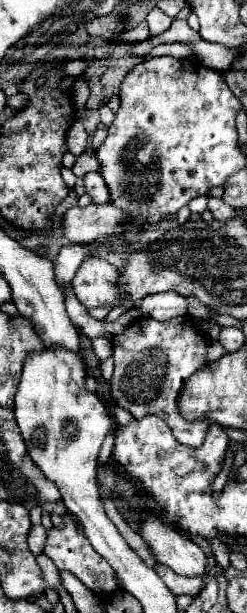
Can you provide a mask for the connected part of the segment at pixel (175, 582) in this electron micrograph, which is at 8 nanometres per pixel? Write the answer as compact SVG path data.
M165 565L155 567L157 575L163 579L163 583L175 593L175 595L199 595L203 589L203 579L193 579L193 577L181 577L173 573Z

